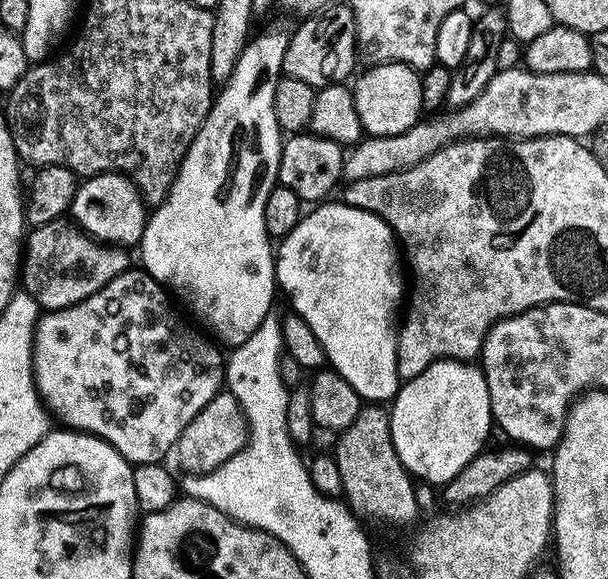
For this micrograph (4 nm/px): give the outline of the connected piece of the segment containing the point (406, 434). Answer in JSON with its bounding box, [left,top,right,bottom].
[389,360,493,486]

